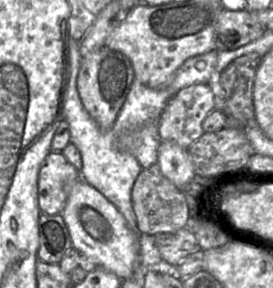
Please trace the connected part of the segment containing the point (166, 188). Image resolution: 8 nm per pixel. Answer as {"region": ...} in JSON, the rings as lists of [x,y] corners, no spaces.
{"region":[[[157,163],[142,169],[133,185],[131,202],[140,234],[154,236],[175,232],[185,228],[190,218],[185,194],[162,174]]]}

